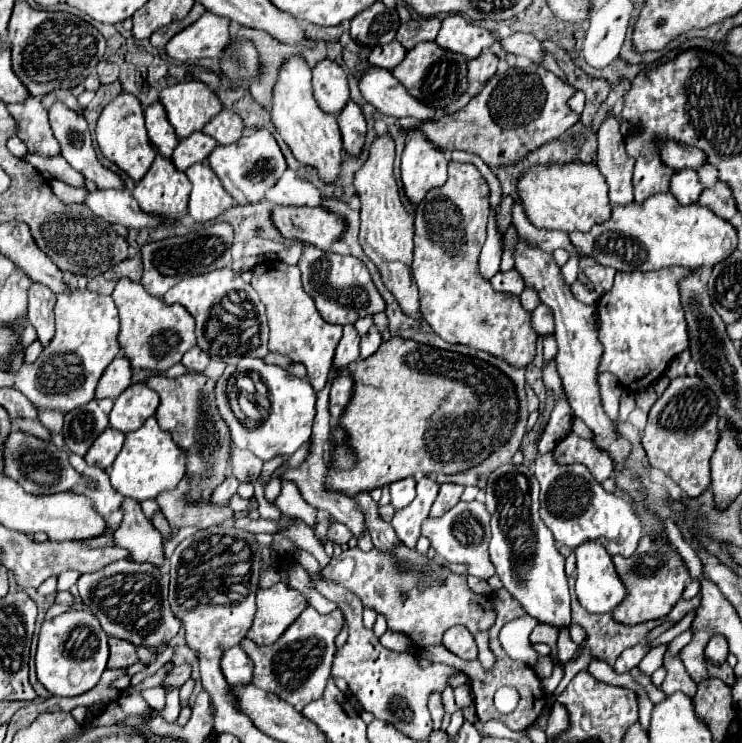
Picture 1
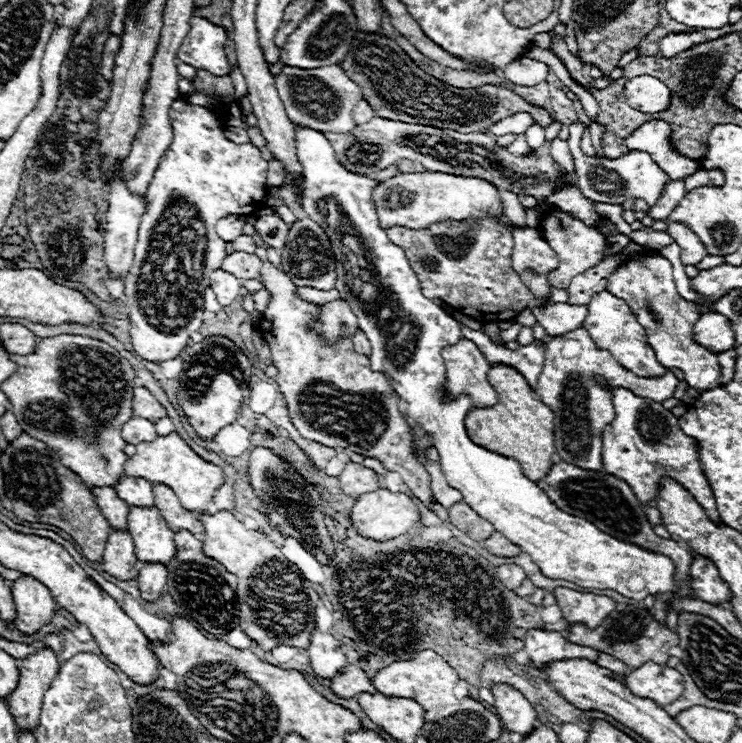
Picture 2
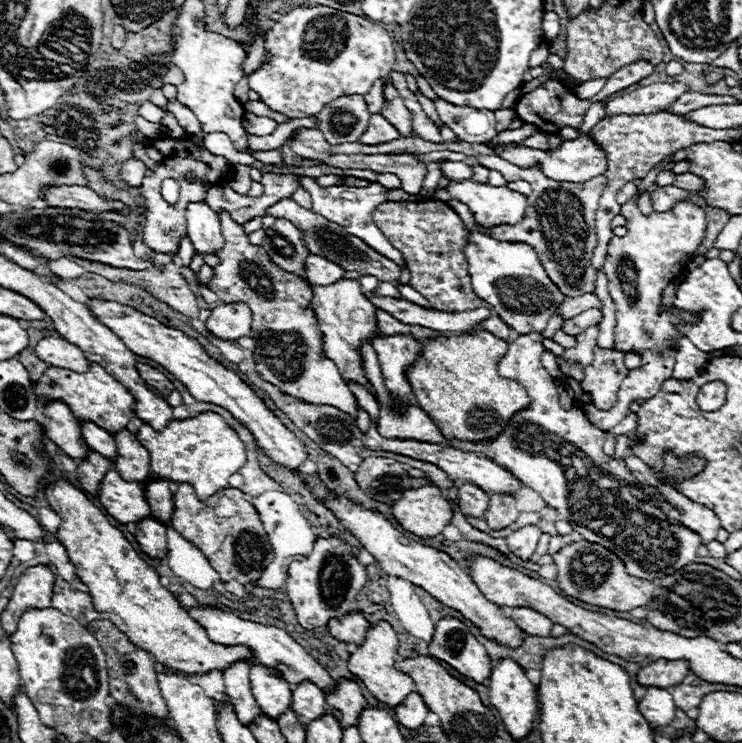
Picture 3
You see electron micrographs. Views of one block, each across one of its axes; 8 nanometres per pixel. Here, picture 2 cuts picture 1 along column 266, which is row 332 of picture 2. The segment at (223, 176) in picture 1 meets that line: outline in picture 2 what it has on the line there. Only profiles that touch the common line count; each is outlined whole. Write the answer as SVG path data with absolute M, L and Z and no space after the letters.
M179 97L172 103L172 110L170 110L170 122L172 122L172 128L174 128L174 140L170 144L170 148L166 150L166 154L162 156L156 172L154 172L154 178L148 186L148 192L146 192L146 212L140 220L140 228L138 228L138 240L136 240L136 248L134 248L134 262L130 266L130 272L126 274L124 278L124 294L128 296L128 314L130 314L130 336L132 336L132 344L134 344L134 350L138 352L138 356L142 356L144 360L150 360L150 362L164 362L168 358L176 358L182 348L186 346L186 340L190 338L190 332L198 330L202 326L202 318L204 318L204 290L210 286L210 272L214 268L218 268L226 256L226 250L224 250L224 240L216 234L216 224L220 218L226 218L230 214L252 214L256 212L264 200L266 200L266 194L268 194L268 188L266 188L266 170L268 170L268 162L262 160L260 156L260 150L254 148L250 142L248 144L234 144L232 140L226 138L226 118L222 114L220 108L204 108L204 106L194 106L190 104L184 98Z

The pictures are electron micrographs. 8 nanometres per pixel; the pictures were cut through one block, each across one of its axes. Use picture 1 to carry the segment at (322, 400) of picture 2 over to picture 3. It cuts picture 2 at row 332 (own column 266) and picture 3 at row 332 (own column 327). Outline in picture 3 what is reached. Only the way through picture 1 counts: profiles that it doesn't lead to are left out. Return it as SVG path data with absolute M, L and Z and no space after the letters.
M338 280L328 286L312 286L312 292L314 296L312 296L310 308L314 308L318 328L322 330L324 356L338 366L346 382L356 382L374 396L374 388L370 388L370 382L366 380L366 374L362 368L362 356L358 352L362 342L372 342L374 338L380 336L374 320L374 304L360 292L358 280Z

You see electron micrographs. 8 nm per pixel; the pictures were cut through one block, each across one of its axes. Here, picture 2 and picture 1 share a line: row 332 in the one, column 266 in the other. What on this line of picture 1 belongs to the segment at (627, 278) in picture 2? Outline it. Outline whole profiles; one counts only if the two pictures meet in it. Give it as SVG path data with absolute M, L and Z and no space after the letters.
M308 606L298 616L298 620L282 634L282 638L274 642L274 646L254 646L254 642L244 638L240 646L254 662L252 684L276 694L284 702L292 704L298 712L302 712L308 702L318 700L324 694L326 682L330 678L332 658L336 652L334 638L338 636L342 626L344 622L338 622L338 612L322 616L312 606Z

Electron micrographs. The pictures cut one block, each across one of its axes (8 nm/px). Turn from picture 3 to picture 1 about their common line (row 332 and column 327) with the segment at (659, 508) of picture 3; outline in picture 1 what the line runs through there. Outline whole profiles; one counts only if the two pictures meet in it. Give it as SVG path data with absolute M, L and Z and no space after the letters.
M332 520L332 522L330 522L330 528L328 528L326 538L328 538L330 542L338 544L338 546L344 546L344 544L346 544L346 542L352 538L352 534L350 534L350 530L348 530L346 526L342 526L340 522Z

